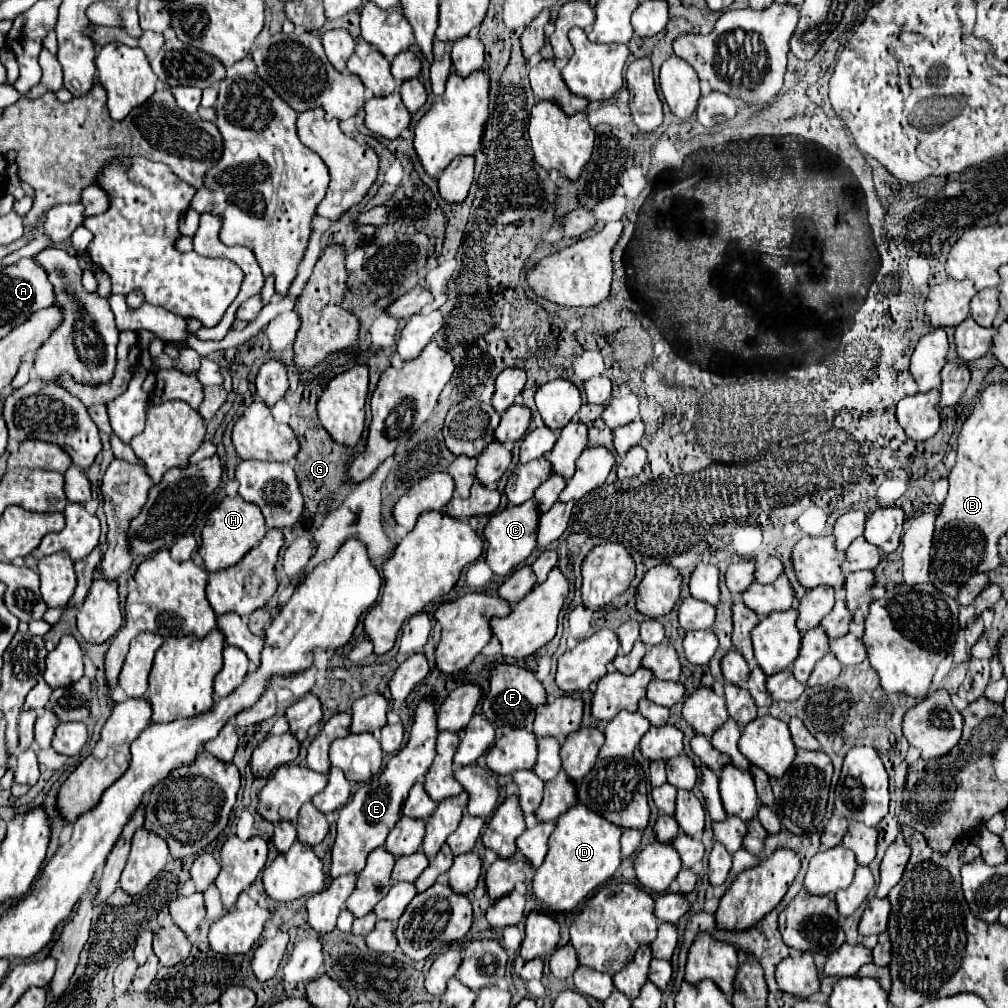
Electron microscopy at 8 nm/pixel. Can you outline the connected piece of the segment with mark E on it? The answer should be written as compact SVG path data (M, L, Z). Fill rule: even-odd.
M426 698L418 710L414 724L410 728L410 740L402 752L398 752L386 768L380 772L380 776L372 776L366 784L362 784L356 794L350 798L348 804L344 804L338 812L336 822L336 838L332 842L332 864L330 864L330 878L338 878L344 874L360 874L360 870L366 864L366 856L384 846L388 832L396 826L398 818L402 816L402 802L406 800L406 794L410 788L426 774L434 760L434 742L438 736L436 728L436 708L432 698Z

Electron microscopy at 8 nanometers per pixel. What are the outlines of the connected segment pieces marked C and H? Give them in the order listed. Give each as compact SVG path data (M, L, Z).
M528 500L528 502L524 502L522 506L508 506L506 510L502 510L502 512L498 512L498 514L492 514L492 516L490 516L490 520L488 520L486 528L484 528L484 540L488 542L488 546L486 546L486 562L488 562L488 566L492 568L494 574L498 574L498 576L508 576L520 562L524 562L524 560L530 556L530 552L536 548L538 516L540 516L540 514L538 514L538 510L536 510L536 506L534 506L534 500Z
M240 496L224 498L208 516L206 526L202 530L202 546L198 548L198 554L204 560L204 566L208 572L218 572L224 568L234 566L238 560L244 558L246 552L250 552L258 540L262 540L266 534L266 524L262 518L262 512L258 506L242 500Z

